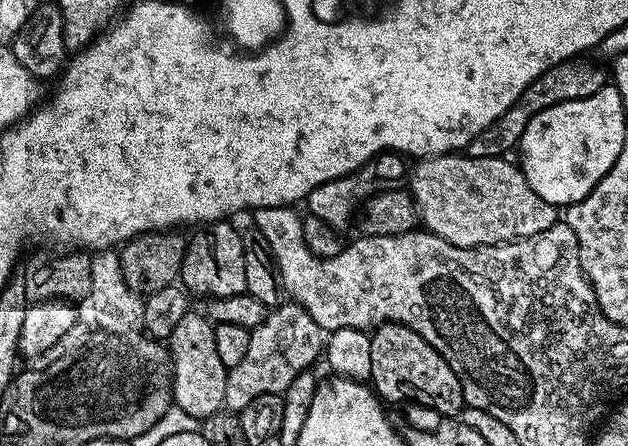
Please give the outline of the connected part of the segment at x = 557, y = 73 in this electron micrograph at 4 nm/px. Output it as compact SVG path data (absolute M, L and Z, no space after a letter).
M590 59L562 61L556 67L544 71L522 92L520 99L516 99L516 103L512 103L488 127L484 127L484 131L480 131L480 135L467 140L465 156L506 157L509 149L511 152L524 135L524 127L528 127L532 115L536 115L548 107L556 107L556 103L568 103L572 99L584 99L588 95L596 95L596 91L600 91L608 83L608 73L607 70L605 73L600 66L593 65L592 62L586 60Z

